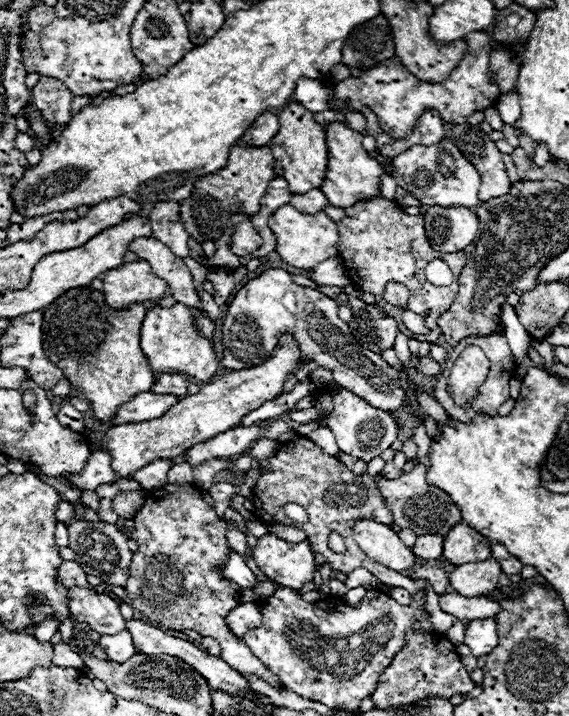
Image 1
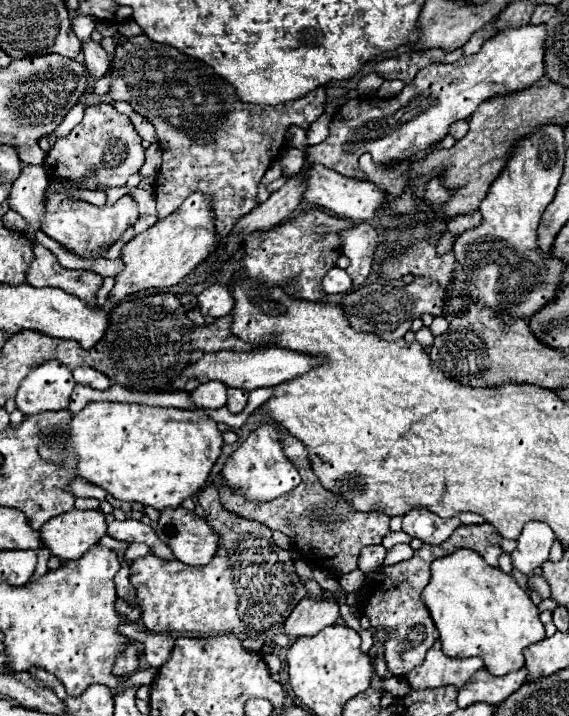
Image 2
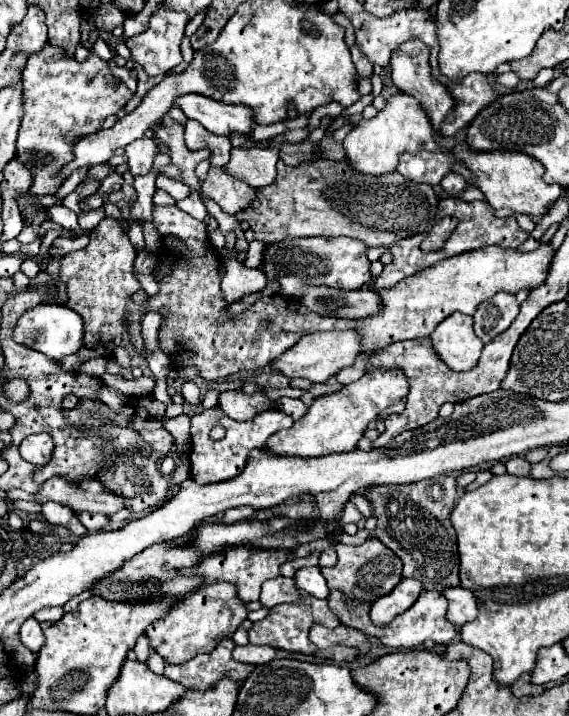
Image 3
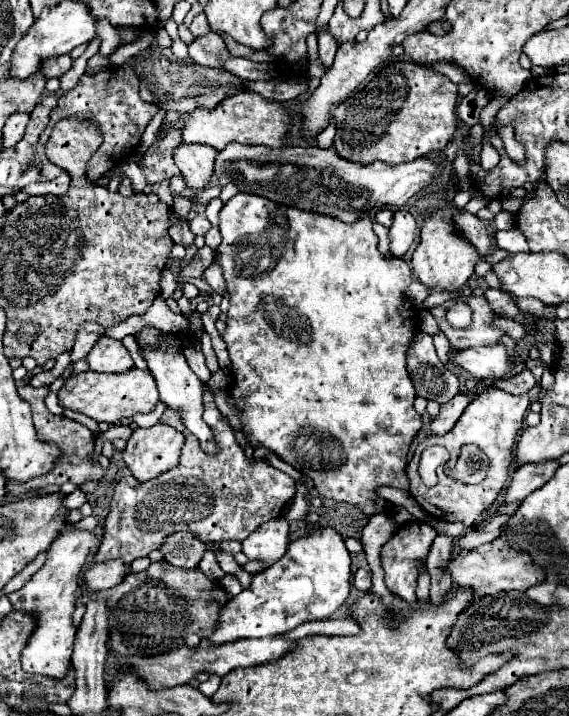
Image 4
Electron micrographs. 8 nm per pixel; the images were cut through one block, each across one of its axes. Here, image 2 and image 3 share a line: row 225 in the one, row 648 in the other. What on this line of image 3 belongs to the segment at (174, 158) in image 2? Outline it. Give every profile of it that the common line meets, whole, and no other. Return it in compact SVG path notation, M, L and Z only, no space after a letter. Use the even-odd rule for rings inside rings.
M222 638L212 654L198 654L184 664L166 662L164 676L198 692L212 690L222 678L234 678L234 682L242 682L256 666L234 660L234 648L236 644L232 642L232 638Z

